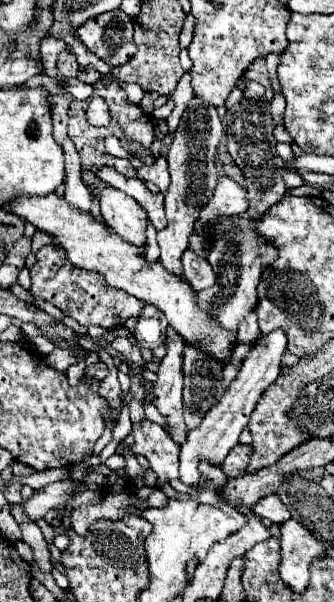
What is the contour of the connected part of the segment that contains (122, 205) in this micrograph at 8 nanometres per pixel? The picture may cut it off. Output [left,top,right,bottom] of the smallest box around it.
[85,184,147,248]

